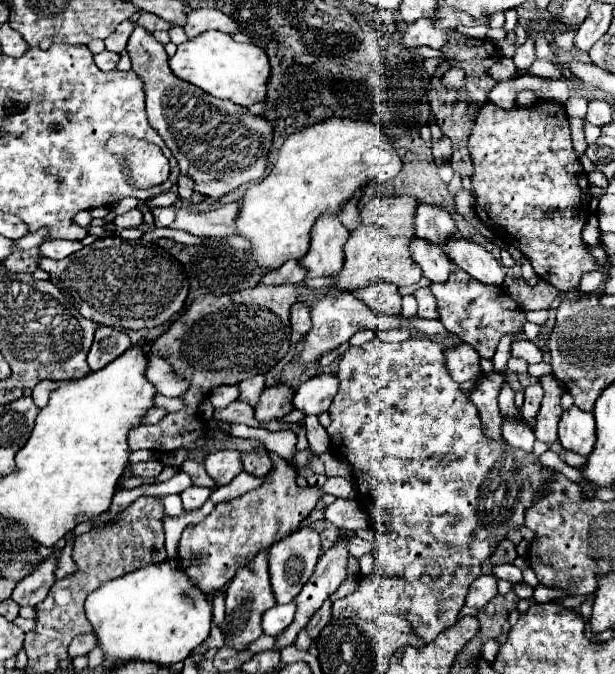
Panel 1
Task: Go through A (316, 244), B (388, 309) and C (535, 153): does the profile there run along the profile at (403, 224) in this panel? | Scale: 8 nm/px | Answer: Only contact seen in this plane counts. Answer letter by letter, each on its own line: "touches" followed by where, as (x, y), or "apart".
A: touches (343, 255)
B: touches (376, 282)
C: apart

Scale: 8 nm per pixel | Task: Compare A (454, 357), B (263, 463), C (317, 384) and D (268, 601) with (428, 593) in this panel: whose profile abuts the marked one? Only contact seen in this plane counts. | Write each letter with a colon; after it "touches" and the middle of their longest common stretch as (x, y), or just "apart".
A: touches (447, 369)
B: apart
C: touches (336, 391)
D: apart

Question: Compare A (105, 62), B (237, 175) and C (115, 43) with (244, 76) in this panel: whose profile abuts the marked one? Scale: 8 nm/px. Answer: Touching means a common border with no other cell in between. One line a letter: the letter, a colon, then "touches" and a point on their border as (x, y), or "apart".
A: apart
B: touches (200, 87)
C: apart

